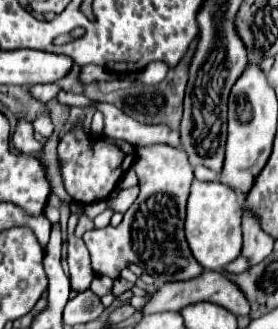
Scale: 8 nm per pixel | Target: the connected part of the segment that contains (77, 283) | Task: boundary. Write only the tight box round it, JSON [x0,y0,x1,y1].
[67,209,95,292]

